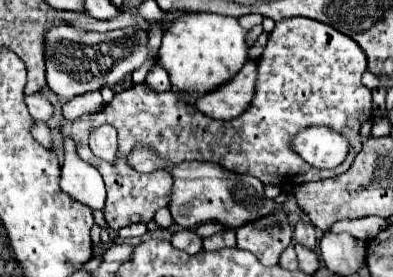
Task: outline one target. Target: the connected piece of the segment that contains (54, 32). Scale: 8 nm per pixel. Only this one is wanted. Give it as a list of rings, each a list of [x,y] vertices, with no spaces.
[[[59,25],[59,27],[51,27],[45,31],[47,85],[55,95],[63,99],[73,99],[89,91],[99,91],[103,85],[113,87],[125,75],[139,69],[145,61],[147,61],[147,33],[139,33],[139,29],[117,29],[109,33],[97,33],[97,31],[85,31],[79,27],[71,27],[71,25]]]

